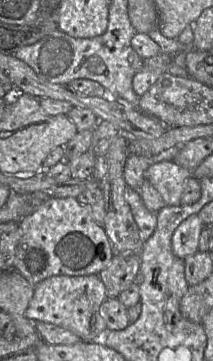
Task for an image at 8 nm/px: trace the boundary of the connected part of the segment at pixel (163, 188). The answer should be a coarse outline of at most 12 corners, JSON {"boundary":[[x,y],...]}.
{"boundary":[[172,161],[154,163],[144,179],[166,206],[181,205],[191,171]]}

